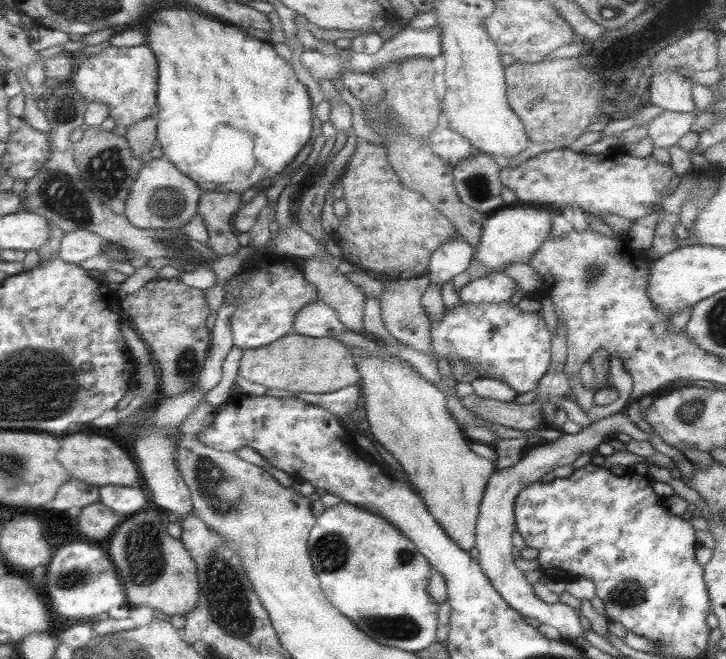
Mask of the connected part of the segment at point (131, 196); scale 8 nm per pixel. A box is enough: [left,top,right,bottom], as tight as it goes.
[123,156,201,228]

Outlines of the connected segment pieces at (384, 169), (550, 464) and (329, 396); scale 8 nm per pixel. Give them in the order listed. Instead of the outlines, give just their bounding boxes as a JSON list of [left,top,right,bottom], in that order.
[[332,140,457,280],[474,409,648,640],[293,384,360,419]]

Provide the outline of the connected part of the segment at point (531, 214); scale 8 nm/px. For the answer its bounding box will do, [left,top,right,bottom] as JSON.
[472,206,555,277]

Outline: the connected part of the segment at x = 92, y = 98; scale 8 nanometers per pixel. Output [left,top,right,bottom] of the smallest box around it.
[69,45,157,126]

